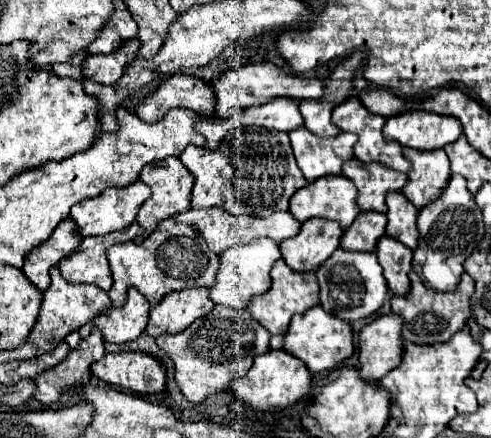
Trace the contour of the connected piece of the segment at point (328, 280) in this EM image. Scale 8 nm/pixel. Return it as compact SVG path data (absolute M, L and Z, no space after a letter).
M335 250L327 262L315 272L321 288L321 306L329 314L335 314L337 318L345 322L355 322L361 318L367 318L375 314L385 300L387 294L387 282L383 278L383 270L377 262L377 256L371 254L355 254L347 250Z

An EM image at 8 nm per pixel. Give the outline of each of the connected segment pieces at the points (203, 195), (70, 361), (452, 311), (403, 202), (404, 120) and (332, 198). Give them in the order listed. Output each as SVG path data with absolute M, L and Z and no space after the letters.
M187 146L179 156L183 166L195 176L195 186L191 194L191 208L209 208L219 206L235 214L235 166L231 166L231 150L219 146L217 150L207 150L199 146Z
M91 332L89 338L81 340L79 348L71 350L63 362L57 366L37 374L33 378L35 392L33 396L45 404L51 406L61 398L61 394L73 386L87 386L91 380L91 364L95 360L101 360L105 354L103 338L99 332Z
M411 272L411 292L405 296L393 296L391 298L391 310L393 314L401 316L405 322L405 328L401 330L401 336L405 342L413 342L413 344L441 344L447 342L455 332L463 330L465 322L471 316L471 308L469 308L469 298L475 290L475 282L471 282L471 276L463 274L461 282L457 284L455 292L435 292L431 288L427 288L423 284L423 280Z
M401 192L387 194L387 234L399 242L403 242L407 248L415 250L419 240L417 230L417 214L419 208L415 208Z
M403 112L387 120L383 136L407 148L437 150L455 142L461 136L461 126L455 118L439 118L439 114Z
M337 174L317 178L303 190L297 190L291 196L289 212L299 222L319 216L339 222L345 230L351 226L361 210L357 206L355 186L351 186L351 182L343 178L343 174Z

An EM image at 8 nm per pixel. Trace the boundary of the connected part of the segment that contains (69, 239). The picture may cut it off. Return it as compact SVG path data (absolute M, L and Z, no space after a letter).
M65 218L41 246L35 246L27 254L23 266L25 276L37 286L37 290L45 292L51 282L49 268L55 266L67 254L73 254L79 248L79 242L81 242L79 230L75 230L75 224L71 224L69 218Z

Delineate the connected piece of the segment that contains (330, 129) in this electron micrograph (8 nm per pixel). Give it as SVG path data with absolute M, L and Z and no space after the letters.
M326 90L320 99L307 100L307 102L299 104L299 110L303 116L303 126L319 138L333 138L339 134L339 128L333 126L333 122L331 122L333 104L325 102L325 100L331 100L330 92Z

